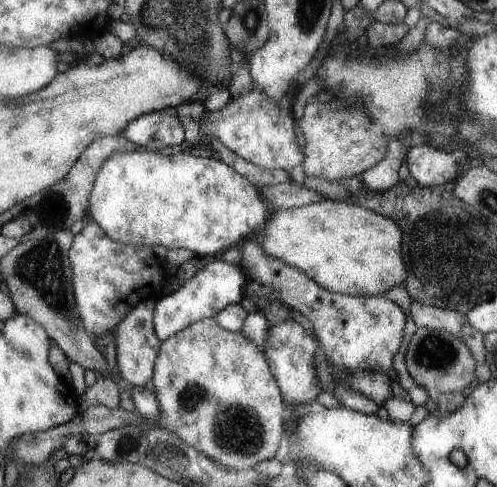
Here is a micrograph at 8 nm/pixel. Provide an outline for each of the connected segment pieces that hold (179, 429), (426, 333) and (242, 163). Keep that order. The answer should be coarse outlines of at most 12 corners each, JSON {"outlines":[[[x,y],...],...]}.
{"outlines":[[[240,331],[162,342],[164,428],[228,469],[276,454],[283,396]],[[420,327],[406,368],[430,399],[467,392],[476,364],[462,338]],[[226,146],[218,148],[234,172],[264,185],[292,182],[287,170],[260,168],[235,155]]]}

